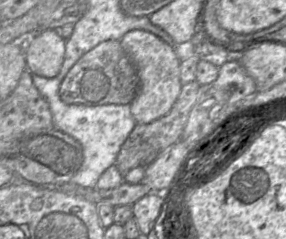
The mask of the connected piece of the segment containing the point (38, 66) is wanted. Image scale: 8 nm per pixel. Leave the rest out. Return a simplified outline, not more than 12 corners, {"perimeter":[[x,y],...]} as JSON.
{"perimeter":[[54,29],[25,45],[26,69],[58,75],[66,41]]}

